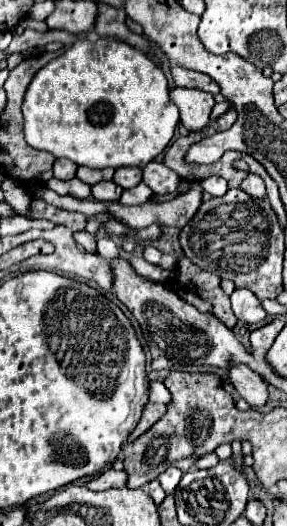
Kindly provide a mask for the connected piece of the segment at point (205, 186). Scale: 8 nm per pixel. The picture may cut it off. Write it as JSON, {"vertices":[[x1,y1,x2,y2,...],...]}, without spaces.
{"vertices":[[207,177,201,181,201,189,209,197,221,197,223,193,227,193,229,187,227,187,227,181,223,181,223,177]]}

